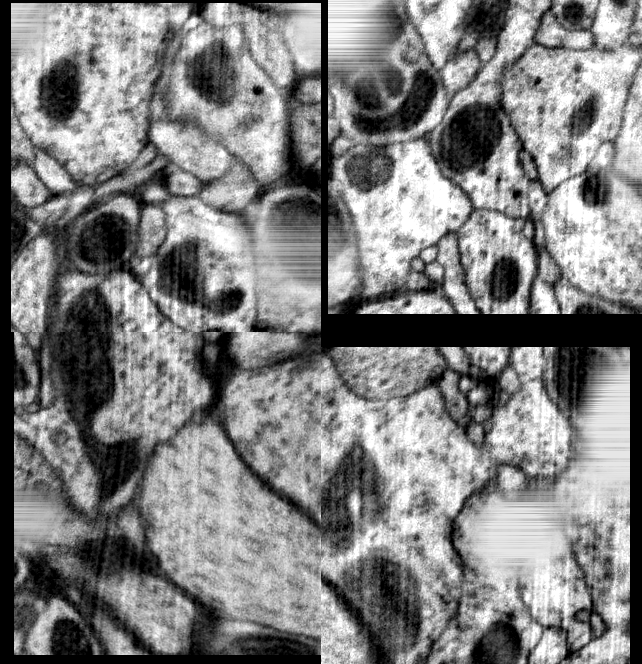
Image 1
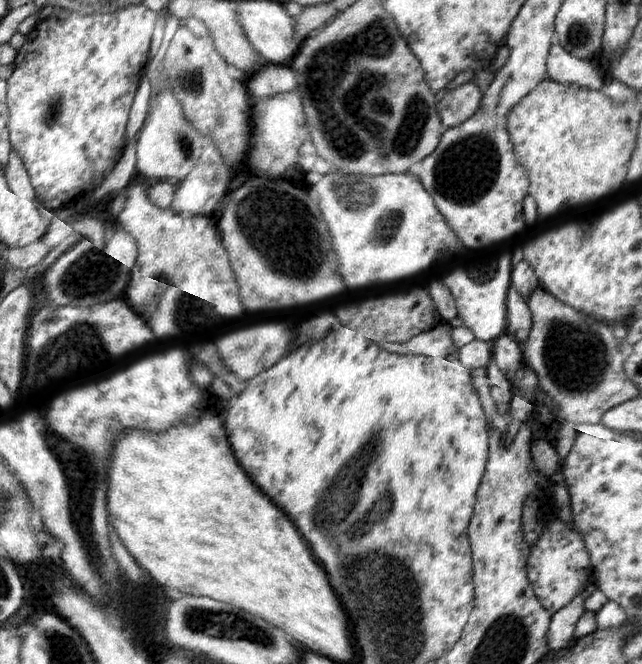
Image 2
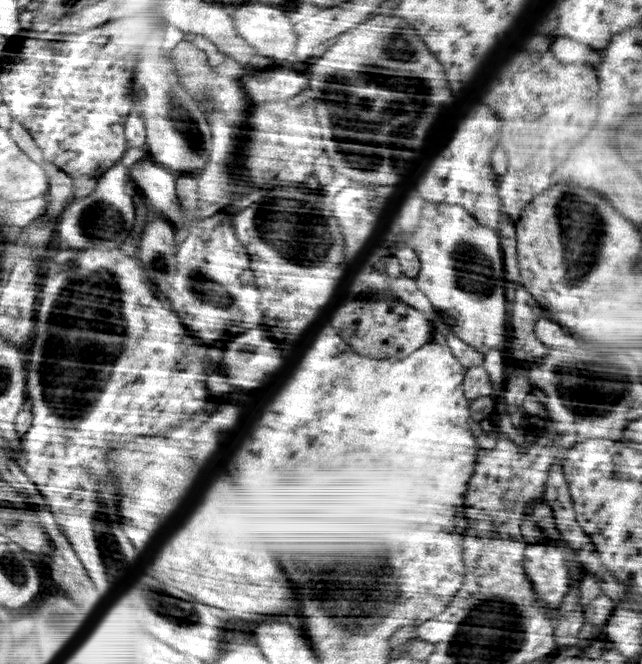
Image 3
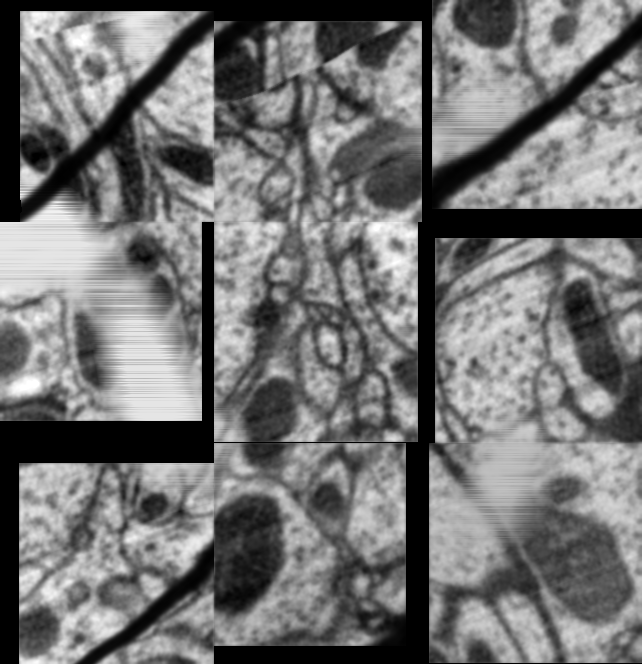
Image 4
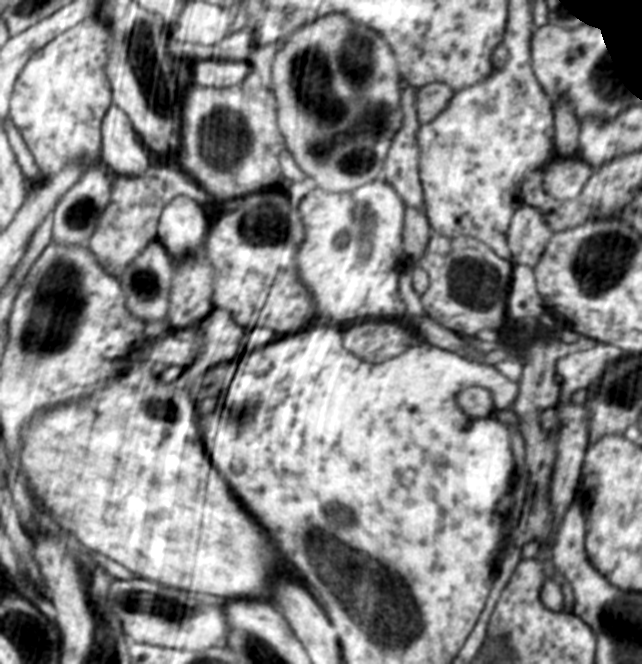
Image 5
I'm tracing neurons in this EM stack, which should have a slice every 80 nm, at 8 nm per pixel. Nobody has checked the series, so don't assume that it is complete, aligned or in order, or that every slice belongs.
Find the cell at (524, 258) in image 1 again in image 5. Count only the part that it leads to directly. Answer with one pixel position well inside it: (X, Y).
(470, 281)

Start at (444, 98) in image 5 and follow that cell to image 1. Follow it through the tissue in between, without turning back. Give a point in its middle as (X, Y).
(457, 76)

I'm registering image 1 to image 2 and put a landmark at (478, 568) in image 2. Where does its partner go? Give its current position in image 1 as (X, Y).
(467, 573)

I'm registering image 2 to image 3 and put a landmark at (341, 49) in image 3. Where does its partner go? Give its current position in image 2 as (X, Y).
(319, 40)

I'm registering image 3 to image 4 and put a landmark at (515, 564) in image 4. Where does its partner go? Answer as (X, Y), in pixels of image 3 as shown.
(264, 579)

